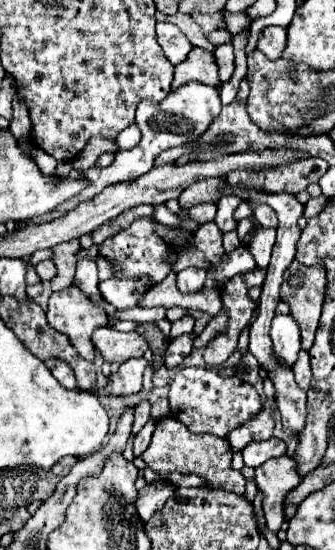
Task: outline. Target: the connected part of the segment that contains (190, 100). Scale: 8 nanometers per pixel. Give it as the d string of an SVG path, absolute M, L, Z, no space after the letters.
M188 82L188 84L172 90L162 102L142 100L136 108L136 126L142 132L142 140L130 150L116 152L116 160L108 168L92 166L92 168L84 170L80 176L84 180L88 180L88 186L80 194L76 194L72 200L66 200L56 210L52 210L44 216L30 218L30 222L32 224L44 224L44 222L52 222L56 218L62 218L64 212L70 212L72 208L76 208L84 200L92 200L106 186L120 184L120 182L132 182L132 180L140 178L144 172L148 172L154 166L154 160L158 158L160 152L164 152L172 146L180 146L180 144L186 144L186 142L192 142L192 140L200 138L204 134L204 130L208 130L208 126L218 118L220 108L222 108L222 104L220 104L218 88L208 86L208 84L200 84L200 82Z

